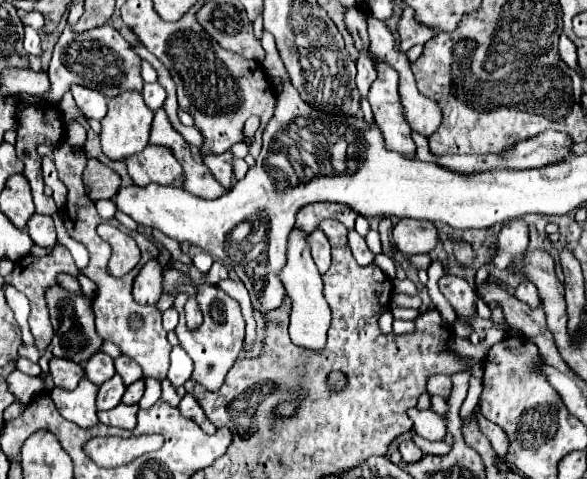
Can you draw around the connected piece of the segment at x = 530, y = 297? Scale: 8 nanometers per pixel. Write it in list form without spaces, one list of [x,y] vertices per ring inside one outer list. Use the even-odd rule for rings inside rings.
[[[522,281],[518,287],[516,287],[516,291],[514,291],[514,295],[520,299],[520,301],[524,301],[528,307],[532,307],[532,309],[536,309],[536,307],[540,307],[540,297],[538,297],[538,289],[536,289],[536,285],[532,283],[532,281]]]

